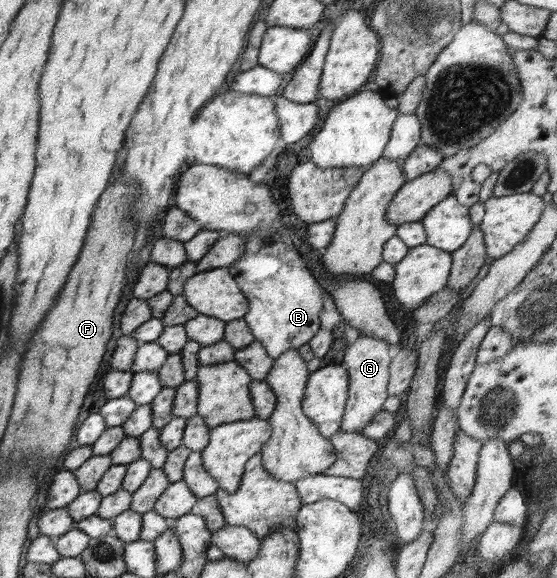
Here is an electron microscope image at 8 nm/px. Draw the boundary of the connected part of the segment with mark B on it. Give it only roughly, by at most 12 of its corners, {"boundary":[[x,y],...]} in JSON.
{"boundary":[[257,227],[228,271],[275,360],[321,328],[323,288],[292,236]]}

